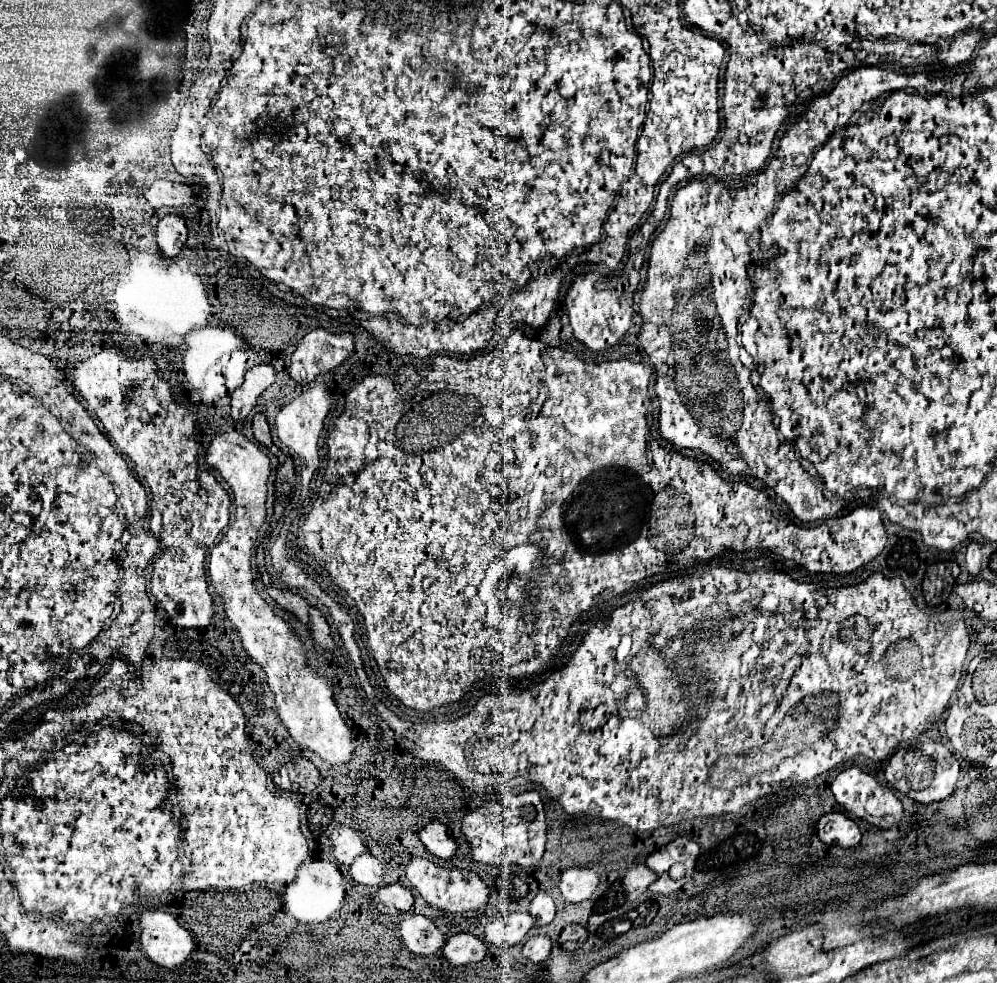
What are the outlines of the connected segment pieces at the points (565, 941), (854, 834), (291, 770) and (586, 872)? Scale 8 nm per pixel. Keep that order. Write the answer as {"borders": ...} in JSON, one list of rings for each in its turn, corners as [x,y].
{"borders":[[[[571,923],[571,925],[567,925],[563,929],[563,933],[559,937],[559,945],[563,949],[567,949],[567,951],[575,951],[575,949],[579,949],[587,941],[587,937],[589,937],[589,933],[587,933],[585,927]]],[[[827,813],[819,819],[817,837],[825,845],[833,843],[839,847],[855,847],[861,841],[861,831],[857,823],[845,817],[843,813]]],[[[295,759],[287,761],[281,771],[273,777],[273,785],[283,791],[295,791],[295,793],[311,793],[321,783],[319,769],[307,761],[307,759]]],[[[573,867],[561,875],[561,893],[569,903],[587,901],[599,885],[599,877],[587,867]]]]}

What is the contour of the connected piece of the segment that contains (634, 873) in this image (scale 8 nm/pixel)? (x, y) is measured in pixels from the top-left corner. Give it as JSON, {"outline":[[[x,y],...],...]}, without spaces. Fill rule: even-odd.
{"outline":[[[637,865],[635,869],[629,869],[623,877],[623,887],[627,891],[627,897],[631,901],[635,901],[637,897],[641,897],[647,887],[657,881],[657,875],[647,867],[647,865]]]}

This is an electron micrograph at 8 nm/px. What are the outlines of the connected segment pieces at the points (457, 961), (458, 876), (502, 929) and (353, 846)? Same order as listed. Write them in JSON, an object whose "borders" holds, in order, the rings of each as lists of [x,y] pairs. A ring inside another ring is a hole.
{"borders":[[[[459,933],[447,939],[443,947],[443,955],[445,959],[453,961],[453,965],[469,965],[483,961],[487,955],[487,947],[479,937],[471,933]]],[[[411,859],[411,863],[407,865],[407,877],[429,905],[451,913],[477,911],[487,903],[487,897],[489,897],[489,893],[485,893],[485,883],[479,877],[475,875],[469,877],[469,871],[463,871],[463,869],[445,869],[445,867],[433,865],[427,859]]],[[[511,913],[509,917],[497,919],[485,927],[485,941],[509,949],[517,943],[523,943],[533,927],[529,913]]],[[[349,827],[335,829],[331,833],[331,841],[333,841],[333,853],[335,853],[337,861],[345,867],[351,867],[355,857],[359,857],[361,853],[367,851],[367,847],[359,839],[359,835]]]]}

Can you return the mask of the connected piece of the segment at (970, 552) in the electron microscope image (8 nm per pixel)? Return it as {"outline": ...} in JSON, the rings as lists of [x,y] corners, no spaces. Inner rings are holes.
{"outline":[[[975,541],[969,543],[969,547],[965,551],[965,561],[967,561],[967,571],[973,577],[977,577],[979,571],[981,571],[981,549],[979,549],[979,545]]]}

